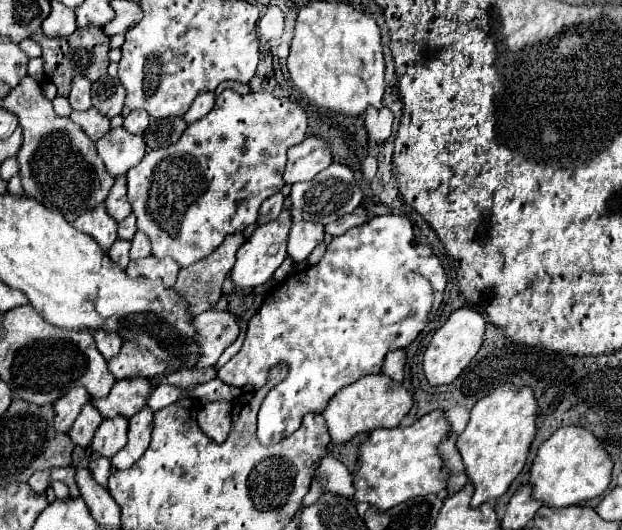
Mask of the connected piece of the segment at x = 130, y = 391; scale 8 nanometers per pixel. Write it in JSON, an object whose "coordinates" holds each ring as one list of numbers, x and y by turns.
{"coordinates":[[146,378,118,380,114,384,114,388,110,390,110,394,100,400,94,398,94,404,98,406,98,410,104,418,116,418,116,416,130,418,146,406,152,390,154,390,154,386]]}

